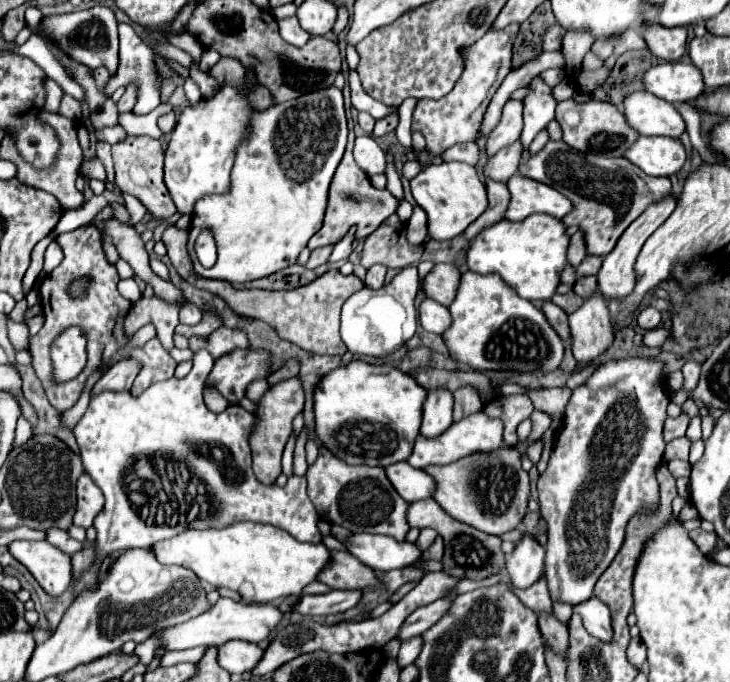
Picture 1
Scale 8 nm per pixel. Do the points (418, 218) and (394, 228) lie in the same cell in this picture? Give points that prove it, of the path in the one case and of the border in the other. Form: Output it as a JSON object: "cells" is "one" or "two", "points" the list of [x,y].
{"cells":"two","points":[[406,223],[406,237],[409,241],[409,244],[413,246],[423,246]]}

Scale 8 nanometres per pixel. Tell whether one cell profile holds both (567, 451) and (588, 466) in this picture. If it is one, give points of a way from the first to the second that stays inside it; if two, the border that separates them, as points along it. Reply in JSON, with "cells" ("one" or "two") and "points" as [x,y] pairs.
{"cells":"one","points":[[578,461]]}

